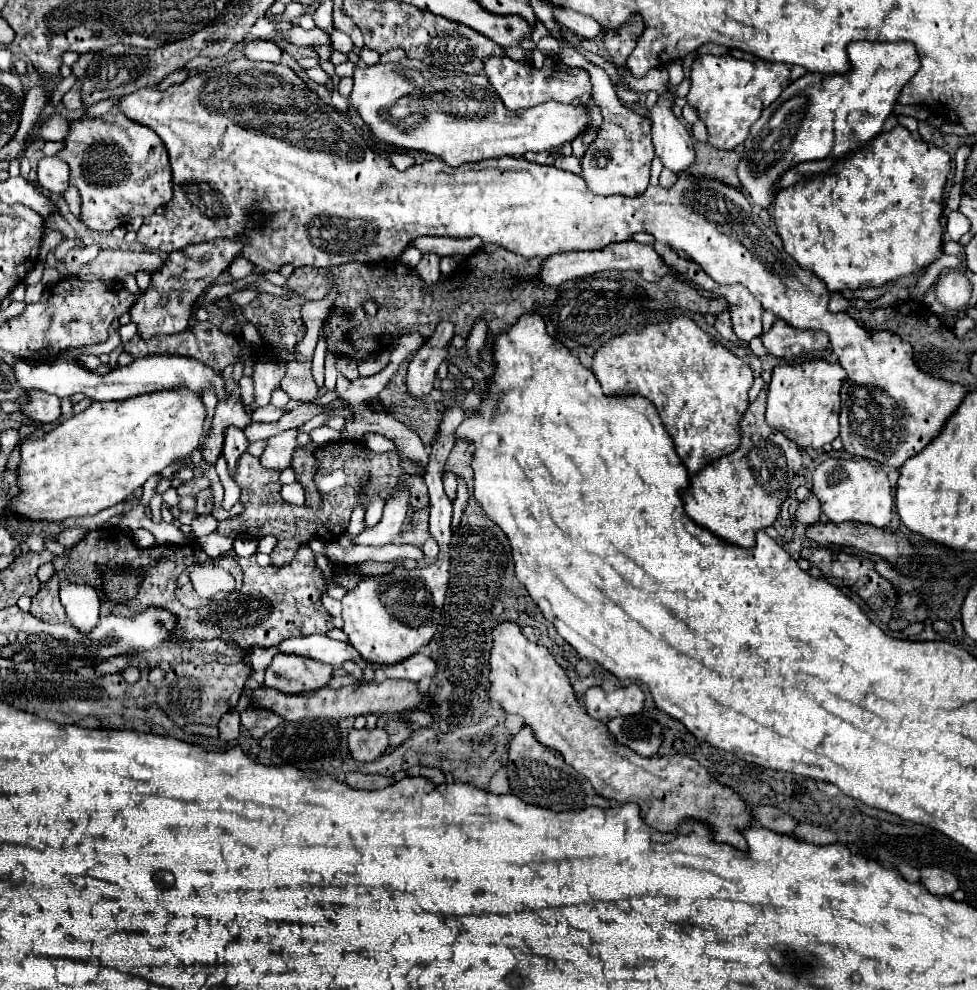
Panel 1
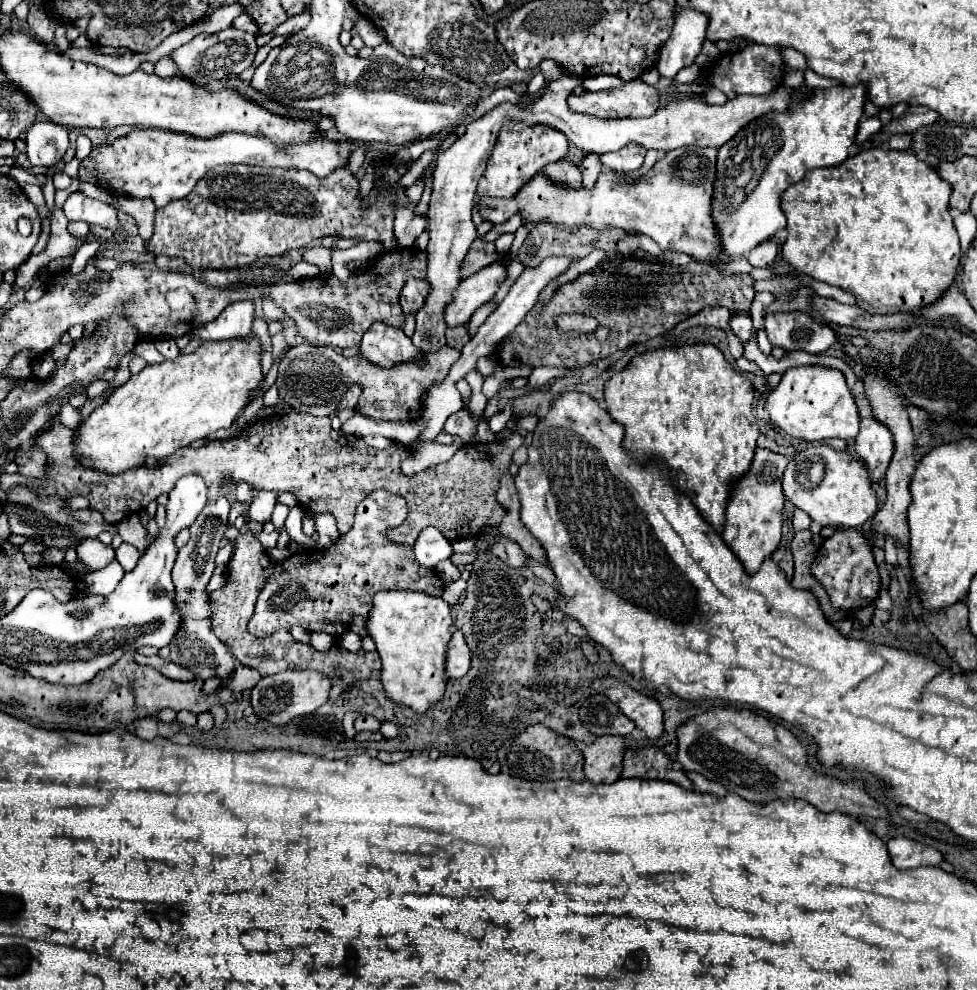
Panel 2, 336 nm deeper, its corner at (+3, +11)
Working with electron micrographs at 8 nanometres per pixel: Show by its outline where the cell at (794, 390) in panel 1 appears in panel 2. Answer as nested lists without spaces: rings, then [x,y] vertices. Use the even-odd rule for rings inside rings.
[[[799,366],[787,370],[779,386],[767,396],[765,412],[771,416],[777,428],[805,442],[827,438],[855,440],[859,432],[859,410],[847,388],[845,376],[839,370],[831,368]]]

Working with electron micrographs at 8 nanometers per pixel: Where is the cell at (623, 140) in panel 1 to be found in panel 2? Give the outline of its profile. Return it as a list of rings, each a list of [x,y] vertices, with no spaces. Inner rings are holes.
[[[627,144],[627,148],[621,148],[619,152],[609,152],[601,156],[601,162],[615,170],[615,172],[631,172],[641,168],[643,160],[645,160],[645,148],[639,144]]]

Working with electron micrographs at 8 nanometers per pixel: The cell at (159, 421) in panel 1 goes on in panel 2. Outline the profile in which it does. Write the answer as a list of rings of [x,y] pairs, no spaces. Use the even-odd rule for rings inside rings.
[[[255,334],[247,340],[209,340],[187,356],[145,366],[119,386],[111,400],[83,420],[75,444],[81,466],[119,474],[141,466],[145,456],[167,458],[193,440],[229,428],[249,404],[249,396],[265,378],[261,366],[263,346]]]

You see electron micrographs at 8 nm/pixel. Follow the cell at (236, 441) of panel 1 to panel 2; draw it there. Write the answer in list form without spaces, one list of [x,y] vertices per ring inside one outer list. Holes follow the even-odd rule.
[[[219,498],[217,502],[207,504],[197,520],[191,524],[191,538],[187,546],[179,550],[177,562],[173,566],[173,584],[175,584],[175,604],[179,608],[179,616],[183,616],[183,624],[179,626],[179,632],[175,634],[175,640],[171,640],[169,648],[169,660],[191,670],[199,680],[219,678],[221,688],[227,688],[235,674],[235,658],[229,652],[229,648],[211,632],[211,598],[205,592],[209,578],[215,570],[215,554],[219,550],[219,542],[225,536],[227,528],[227,516],[229,516],[231,504],[227,498]]]

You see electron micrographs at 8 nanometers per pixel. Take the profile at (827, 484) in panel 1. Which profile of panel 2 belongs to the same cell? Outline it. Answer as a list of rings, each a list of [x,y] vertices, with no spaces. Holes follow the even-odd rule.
[[[825,444],[811,446],[787,464],[783,474],[783,494],[791,504],[807,512],[823,526],[861,526],[877,512],[877,498],[859,460],[851,460],[849,452],[837,452]]]

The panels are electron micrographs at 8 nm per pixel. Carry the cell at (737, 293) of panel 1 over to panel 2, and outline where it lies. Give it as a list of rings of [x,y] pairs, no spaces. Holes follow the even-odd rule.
[[[735,314],[733,318],[731,318],[731,330],[733,330],[733,334],[745,344],[745,342],[749,342],[751,338],[755,338],[755,328],[753,328],[753,324],[751,324],[751,316],[749,314]]]

